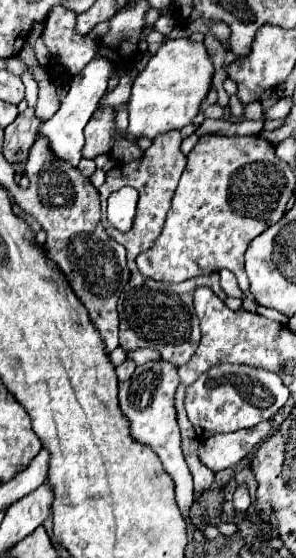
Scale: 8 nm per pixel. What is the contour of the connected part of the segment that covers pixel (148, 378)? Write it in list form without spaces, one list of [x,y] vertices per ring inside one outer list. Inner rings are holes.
[[[148,362],[140,368],[136,368],[134,376],[126,382],[118,384],[118,402],[122,414],[128,418],[130,434],[136,442],[150,446],[168,474],[176,482],[176,502],[182,512],[188,512],[188,508],[194,502],[194,490],[192,490],[192,474],[184,462],[182,448],[180,448],[180,428],[176,422],[176,410],[174,410],[174,392],[178,380],[178,368],[170,362]],[[142,408],[142,410],[140,410]]]

